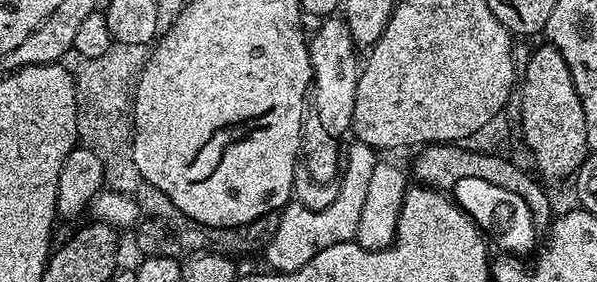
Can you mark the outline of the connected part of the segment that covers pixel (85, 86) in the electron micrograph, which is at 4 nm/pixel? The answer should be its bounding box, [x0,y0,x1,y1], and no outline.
[76,44,149,196]

